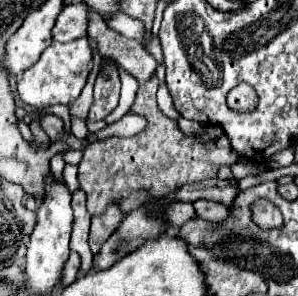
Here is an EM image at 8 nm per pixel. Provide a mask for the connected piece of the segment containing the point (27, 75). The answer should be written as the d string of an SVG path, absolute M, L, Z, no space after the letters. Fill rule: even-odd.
M85 37L69 43L51 43L41 53L41 59L19 77L17 93L23 103L35 109L43 109L57 103L71 105L85 87L89 71L91 71L91 47Z

